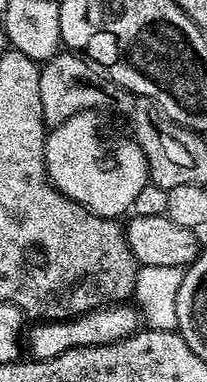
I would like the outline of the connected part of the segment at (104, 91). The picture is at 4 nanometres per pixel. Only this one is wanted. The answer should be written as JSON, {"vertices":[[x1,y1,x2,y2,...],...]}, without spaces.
{"vertices":[[59,50,48,62,40,68,40,106,47,125,63,124,72,114,101,110,103,113,115,112,118,116,133,117,135,97,128,90,124,90,116,82,112,82,109,76,103,74,85,56,69,50]]}

